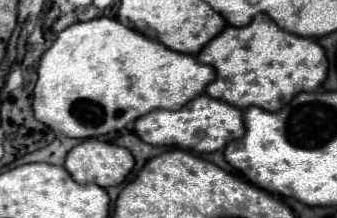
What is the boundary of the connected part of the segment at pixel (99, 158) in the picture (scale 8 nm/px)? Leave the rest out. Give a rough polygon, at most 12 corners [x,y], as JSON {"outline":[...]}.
{"outline":[[86,138],[64,168],[80,184],[124,182],[132,154]]}

